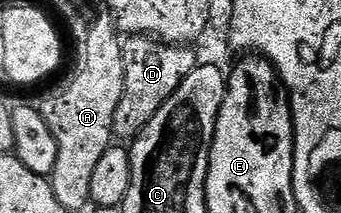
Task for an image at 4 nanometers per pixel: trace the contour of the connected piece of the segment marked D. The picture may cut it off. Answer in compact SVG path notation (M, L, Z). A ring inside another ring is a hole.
M130 37L122 43L124 61L124 93L120 105L116 105L116 117L112 117L114 139L133 141L138 134L156 117L160 105L180 89L180 81L197 67L197 57L193 50L182 45L167 45L149 37Z

